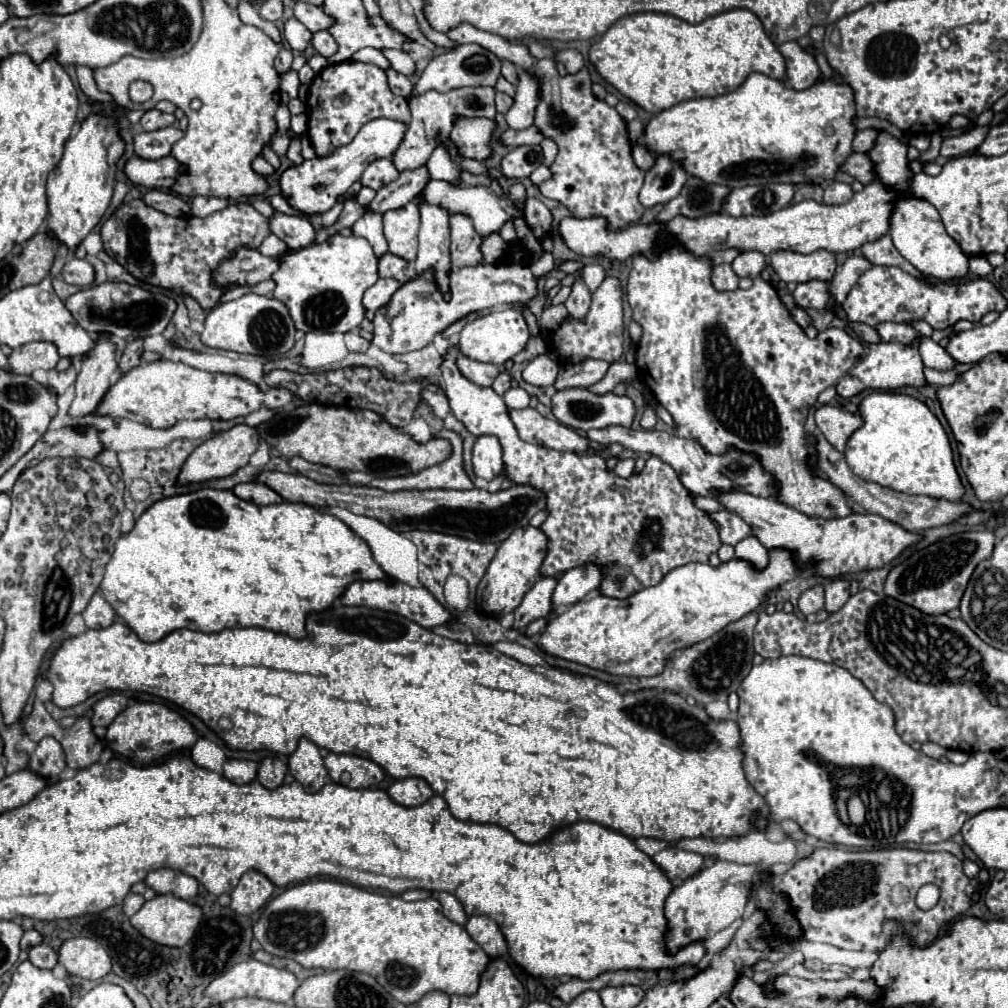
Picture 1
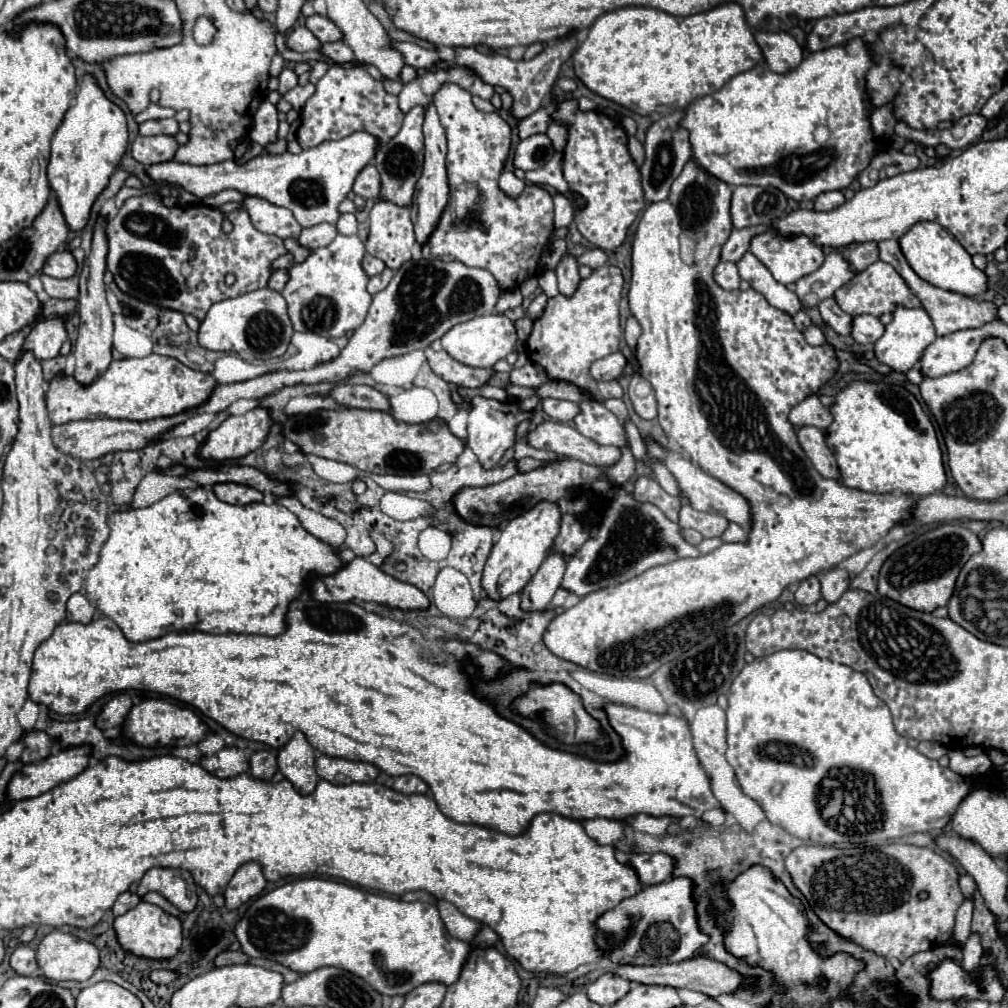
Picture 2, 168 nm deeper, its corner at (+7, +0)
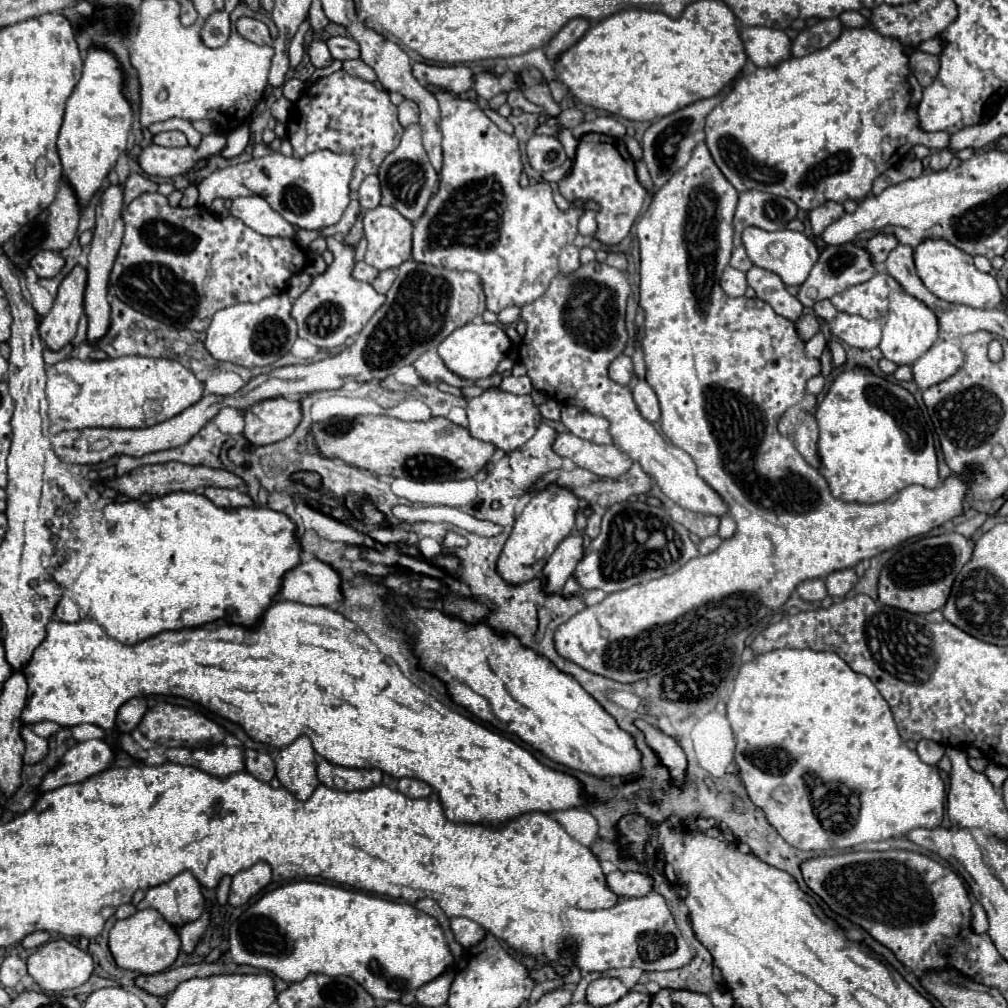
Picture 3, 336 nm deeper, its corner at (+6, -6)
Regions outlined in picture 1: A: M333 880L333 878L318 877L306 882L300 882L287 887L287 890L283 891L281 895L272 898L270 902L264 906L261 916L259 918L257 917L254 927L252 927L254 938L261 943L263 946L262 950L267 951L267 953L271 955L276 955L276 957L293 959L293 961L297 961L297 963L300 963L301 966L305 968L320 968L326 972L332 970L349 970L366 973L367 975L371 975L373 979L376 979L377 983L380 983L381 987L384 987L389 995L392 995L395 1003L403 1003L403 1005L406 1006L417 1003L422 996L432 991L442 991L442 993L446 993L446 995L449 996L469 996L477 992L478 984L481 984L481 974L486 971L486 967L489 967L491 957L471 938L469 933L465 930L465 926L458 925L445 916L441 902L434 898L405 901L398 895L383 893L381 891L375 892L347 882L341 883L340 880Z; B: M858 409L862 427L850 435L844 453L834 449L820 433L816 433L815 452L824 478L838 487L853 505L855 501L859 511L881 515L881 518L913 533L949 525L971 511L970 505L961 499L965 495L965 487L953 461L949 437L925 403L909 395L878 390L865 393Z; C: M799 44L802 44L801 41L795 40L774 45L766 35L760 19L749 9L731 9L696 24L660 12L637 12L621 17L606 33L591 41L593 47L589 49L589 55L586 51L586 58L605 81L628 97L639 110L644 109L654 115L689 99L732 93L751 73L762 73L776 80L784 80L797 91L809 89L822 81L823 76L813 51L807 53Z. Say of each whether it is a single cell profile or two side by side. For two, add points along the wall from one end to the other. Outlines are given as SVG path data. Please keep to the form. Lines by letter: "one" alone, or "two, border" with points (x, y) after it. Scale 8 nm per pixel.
A: one
B: two, border (844, 453), (846, 464), (865, 480), (900, 492), (924, 494), (952, 501), (961, 500)
C: two, border (778, 46), (777, 49), (782, 54), (785, 62), (784, 79)

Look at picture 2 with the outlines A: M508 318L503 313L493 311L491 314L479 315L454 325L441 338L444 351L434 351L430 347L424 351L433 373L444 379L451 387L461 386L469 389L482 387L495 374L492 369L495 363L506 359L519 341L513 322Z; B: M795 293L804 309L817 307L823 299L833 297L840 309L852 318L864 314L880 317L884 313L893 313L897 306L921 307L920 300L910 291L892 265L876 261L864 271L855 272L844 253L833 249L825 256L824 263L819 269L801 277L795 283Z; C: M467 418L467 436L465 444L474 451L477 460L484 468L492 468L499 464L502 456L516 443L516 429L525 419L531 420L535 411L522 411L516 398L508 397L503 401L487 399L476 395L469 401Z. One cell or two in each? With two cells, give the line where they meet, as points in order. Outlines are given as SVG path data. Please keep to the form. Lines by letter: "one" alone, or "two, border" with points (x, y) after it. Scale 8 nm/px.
A: two, border (444, 351), (463, 364), (491, 368)
B: two, border (857, 272), (844, 284), (833, 296)
C: one

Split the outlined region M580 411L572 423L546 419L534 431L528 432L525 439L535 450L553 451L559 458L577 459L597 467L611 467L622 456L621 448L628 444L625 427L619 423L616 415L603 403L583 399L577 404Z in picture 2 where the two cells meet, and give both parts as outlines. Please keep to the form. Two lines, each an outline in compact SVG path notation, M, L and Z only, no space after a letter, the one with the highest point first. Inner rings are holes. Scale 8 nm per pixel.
M583 399L577 405L580 411L575 415L572 424L584 437L600 445L623 448L628 444L625 427L603 403Z
M546 419L525 437L535 450L553 451L559 458L577 459L597 467L611 467L622 456L621 447L600 445L584 437L572 423Z

